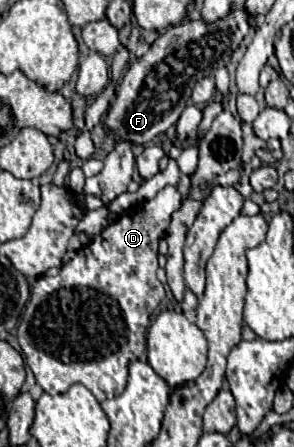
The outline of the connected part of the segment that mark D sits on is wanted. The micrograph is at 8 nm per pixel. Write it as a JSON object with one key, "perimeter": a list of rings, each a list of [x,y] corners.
{"perimeter":[[[165,186],[155,198],[135,204],[93,236],[57,276],[37,278],[17,328],[17,340],[37,384],[47,394],[61,394],[71,384],[83,384],[103,402],[107,398],[101,388],[103,376],[115,382],[113,394],[123,392],[129,362],[145,354],[149,316],[165,298],[163,284],[155,276],[159,240],[165,238],[171,214],[179,208],[177,186]]]}

